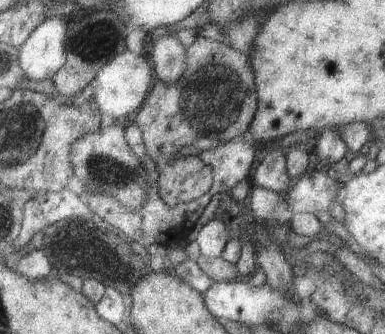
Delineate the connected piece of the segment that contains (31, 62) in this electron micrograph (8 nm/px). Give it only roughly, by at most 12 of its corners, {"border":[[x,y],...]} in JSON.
{"border":[[52,16],[20,48],[28,80],[67,62],[68,16]]}

